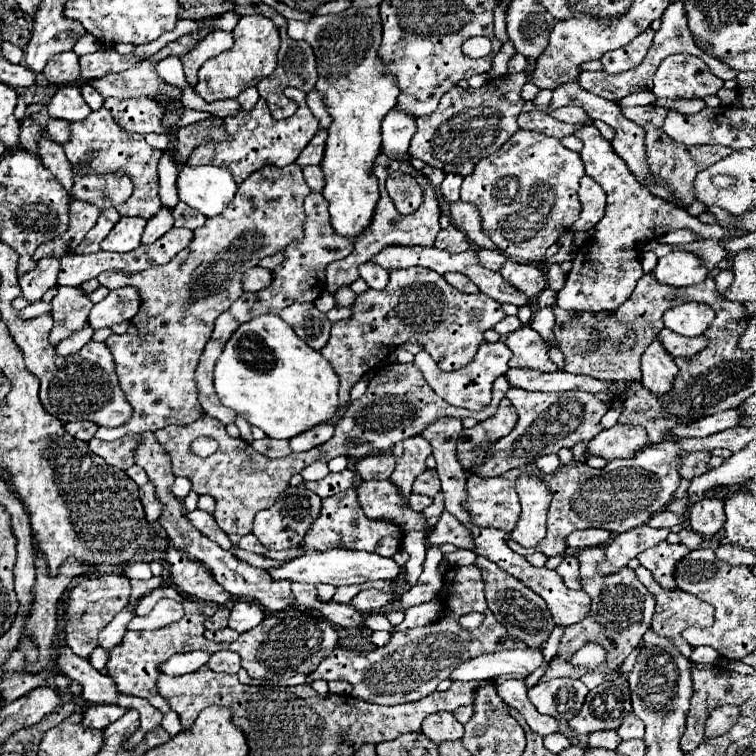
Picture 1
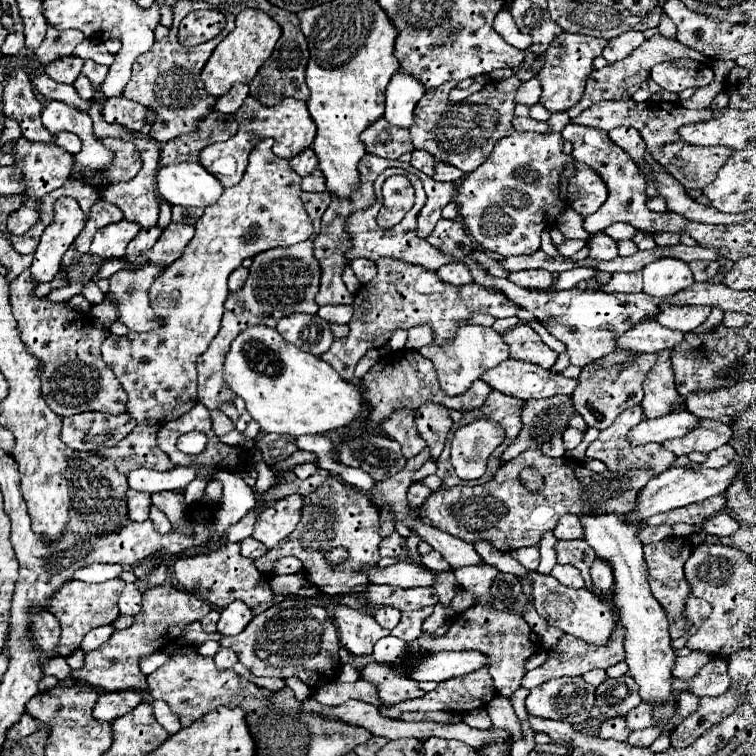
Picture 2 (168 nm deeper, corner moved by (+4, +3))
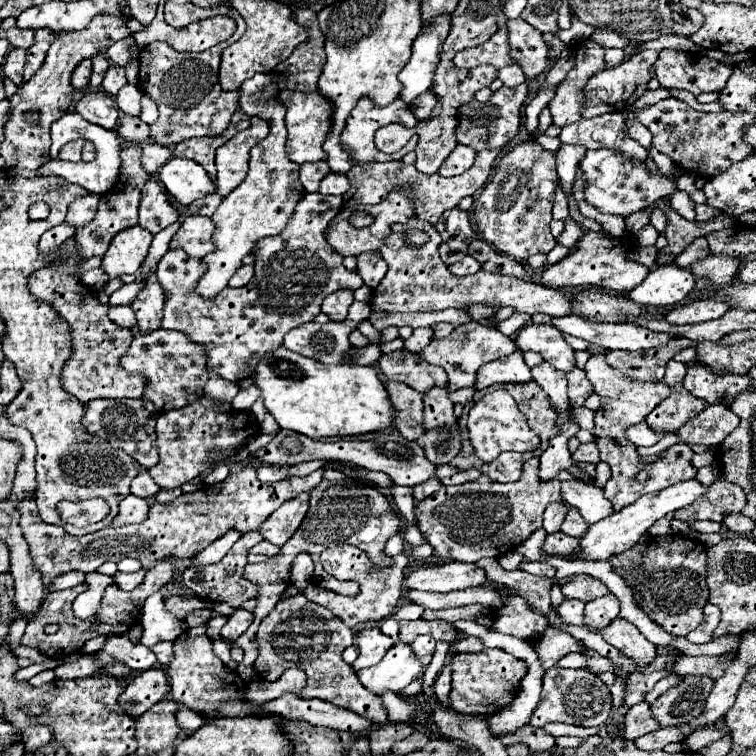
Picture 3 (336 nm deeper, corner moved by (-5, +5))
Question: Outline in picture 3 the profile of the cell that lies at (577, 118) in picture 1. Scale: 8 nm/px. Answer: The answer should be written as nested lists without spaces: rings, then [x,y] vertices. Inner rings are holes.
[[[667,98],[661,100],[653,106],[647,108],[637,108],[637,110],[623,110],[625,120],[639,120],[643,126],[647,126],[653,134],[653,148],[659,150],[661,154],[669,156],[675,166],[679,166],[685,174],[693,178],[715,178],[721,172],[725,172],[731,164],[743,160],[753,152],[753,146],[743,142],[743,132],[749,128],[755,120],[753,114],[749,112],[697,112],[689,108],[685,102],[677,98]]]

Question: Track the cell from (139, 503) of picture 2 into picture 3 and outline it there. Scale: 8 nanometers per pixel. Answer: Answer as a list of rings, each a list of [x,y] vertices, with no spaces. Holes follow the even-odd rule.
[[[129,494],[119,504],[119,514],[115,516],[111,526],[123,526],[123,524],[137,524],[143,522],[149,514],[149,502],[145,498],[139,498],[135,494]]]

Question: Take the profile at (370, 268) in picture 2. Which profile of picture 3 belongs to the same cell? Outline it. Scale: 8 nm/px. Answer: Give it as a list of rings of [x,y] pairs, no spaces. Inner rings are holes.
[[[365,252],[357,256],[357,274],[371,290],[383,280],[385,272],[387,272],[387,264],[383,262],[379,252]]]

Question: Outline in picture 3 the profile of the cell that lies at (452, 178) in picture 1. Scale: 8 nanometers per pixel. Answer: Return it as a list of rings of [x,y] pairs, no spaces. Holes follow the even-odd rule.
[[[457,144],[455,150],[441,164],[437,174],[441,174],[441,176],[459,176],[473,166],[473,160],[475,160],[475,152],[469,146]]]

